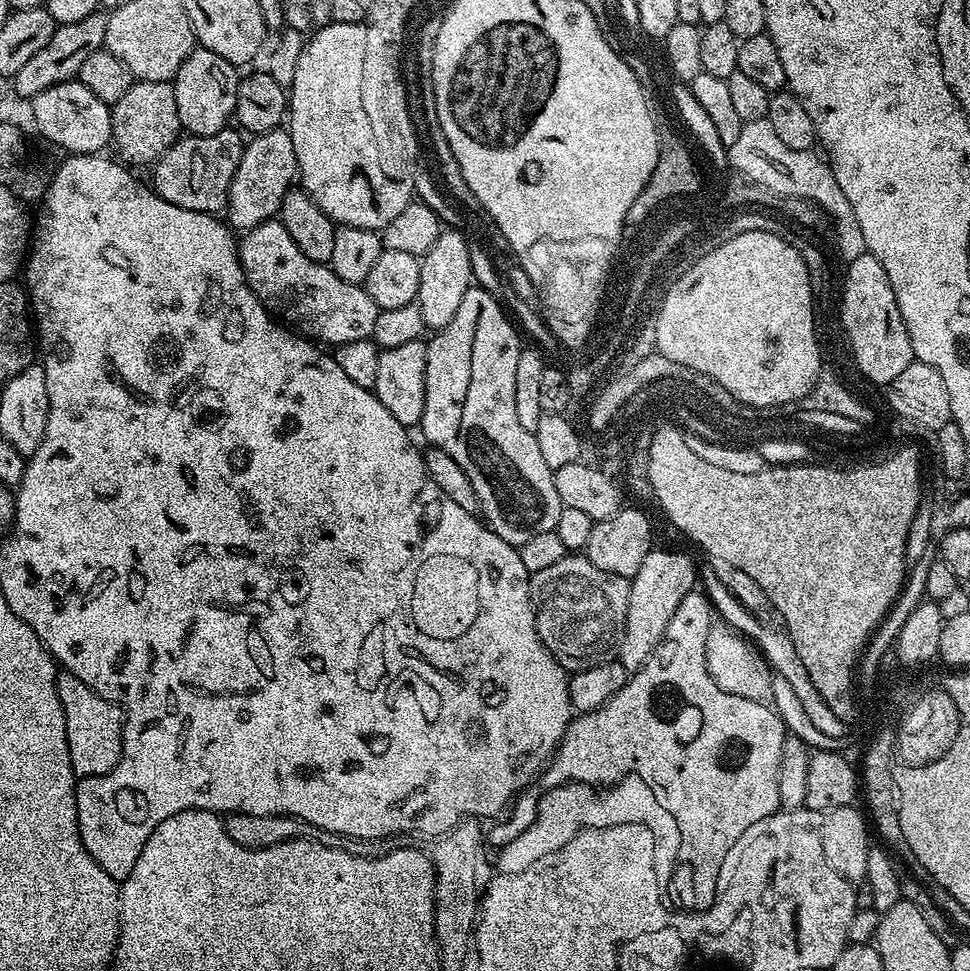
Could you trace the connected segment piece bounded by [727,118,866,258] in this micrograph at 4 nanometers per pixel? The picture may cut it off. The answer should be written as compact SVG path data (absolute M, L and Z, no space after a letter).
M767 118L763 120L755 120L749 124L742 126L742 134L738 134L738 138L734 141L734 146L727 148L727 163L736 167L741 177L752 175L756 180L764 181L770 190L775 190L779 194L782 192L790 192L793 196L801 195L812 196L816 199L821 213L825 217L829 216L831 227L840 226L840 245L843 245L843 253L853 258L865 255L866 249L864 239L862 238L862 229L858 227L858 218L854 218L854 206L850 206L850 202L846 198L846 194L842 194L842 186L838 186L838 178L834 178L832 168L829 166L827 159L823 155L817 154L812 150L790 150L790 146L786 146L778 139L778 134L774 134L773 128Z

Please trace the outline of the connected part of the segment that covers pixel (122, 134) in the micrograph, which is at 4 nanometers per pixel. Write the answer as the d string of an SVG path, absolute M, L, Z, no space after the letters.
M136 80L126 94L111 105L111 143L116 144L115 155L125 165L145 164L151 166L170 150L170 146L181 139L182 129L178 118L178 101L174 99L174 86L171 82L146 82Z

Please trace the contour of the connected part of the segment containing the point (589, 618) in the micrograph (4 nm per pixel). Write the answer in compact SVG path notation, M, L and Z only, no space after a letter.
M569 554L555 566L547 570L531 573L532 606L536 609L536 629L542 642L550 650L550 654L569 673L579 668L598 666L607 660L617 659L620 650L620 639L624 633L626 622L626 606L630 606L630 580L627 576L610 574L606 570L598 570L594 562L590 562L583 554Z

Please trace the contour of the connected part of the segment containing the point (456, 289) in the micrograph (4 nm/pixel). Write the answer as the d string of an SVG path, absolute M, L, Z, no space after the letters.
M441 231L438 242L430 246L425 256L420 257L418 274L418 294L415 304L422 310L422 322L425 329L439 330L450 326L462 298L474 286L471 268L471 250L473 245L460 232Z

